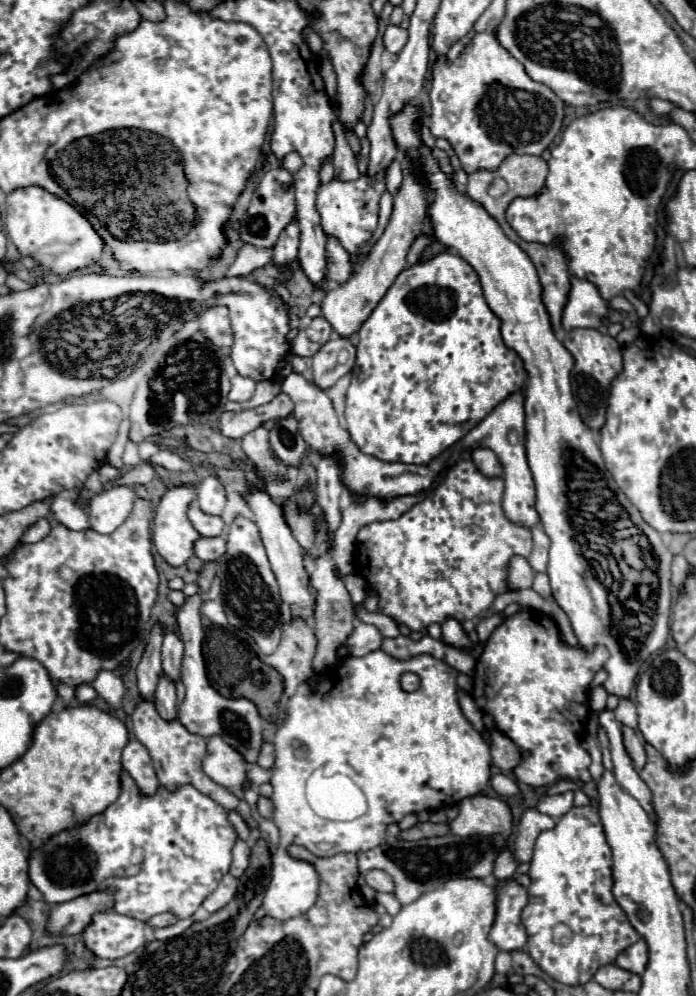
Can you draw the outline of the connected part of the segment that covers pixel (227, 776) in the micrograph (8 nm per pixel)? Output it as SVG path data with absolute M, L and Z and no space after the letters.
M212 736L208 740L206 756L202 760L202 770L208 778L212 778L220 786L228 786L228 790L236 790L238 798L244 798L242 784L246 780L246 762L228 746L220 736Z

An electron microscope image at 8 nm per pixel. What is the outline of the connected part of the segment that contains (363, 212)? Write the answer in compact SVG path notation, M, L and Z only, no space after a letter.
M384 172L372 174L372 176L362 174L358 180L352 180L352 182L332 178L328 184L318 184L316 210L320 214L322 230L328 236L338 238L348 254L362 258L360 248L372 238L372 234L378 226L378 202L384 192L386 192Z

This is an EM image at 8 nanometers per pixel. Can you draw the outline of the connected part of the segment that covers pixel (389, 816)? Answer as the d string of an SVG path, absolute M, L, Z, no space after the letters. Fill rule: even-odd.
M378 650L378 652L372 652L368 656L362 656L362 658L346 658L346 660L340 660L334 668L322 672L322 674L316 674L316 688L310 690L310 686L304 682L300 684L300 690L290 698L288 702L288 718L284 722L284 726L276 732L276 740L274 740L274 746L276 746L276 762L274 762L274 772L272 772L272 780L270 784L274 786L274 794L270 796L272 802L274 802L274 822L280 830L280 842L276 846L276 850L272 852L272 868L270 868L270 884L268 884L268 890L266 890L266 896L264 896L264 910L268 916L272 918L280 918L280 920L288 920L288 918L294 918L294 916L300 916L304 914L304 910L308 910L312 906L312 902L316 902L316 894L318 894L318 888L316 888L316 870L312 864L308 862L300 862L300 860L294 860L288 856L286 852L286 846L290 844L300 844L300 846L306 846L312 854L316 856L334 856L334 854L340 854L340 852L368 852L380 844L384 844L384 838L386 838L386 828L388 824L392 822L400 822L404 816L408 814L418 814L422 810L440 810L444 806L452 806L452 804L458 804L460 800L468 798L468 796L474 796L478 792L482 792L490 780L490 766L492 766L492 756L490 756L490 748L486 746L486 742L482 740L482 736L472 728L472 724L466 720L466 716L462 714L460 710L460 704L458 704L458 686L456 686L456 670L452 666L448 666L444 660L436 660L428 654L422 654L422 656L414 656L410 660L396 660L392 658L390 654ZM404 672L414 672L418 678L420 678L420 688L416 692L404 692L400 688L400 676ZM316 768L324 768L324 770L330 770L330 774L344 774L348 778L352 778L352 782L364 792L366 796L366 812L360 816L360 818L354 818L350 822L332 822L332 820L326 820L326 818L320 818L308 804L306 800L306 780L308 776L316 770Z

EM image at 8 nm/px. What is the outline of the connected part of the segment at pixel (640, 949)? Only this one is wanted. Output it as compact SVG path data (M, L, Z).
M640 938L636 944L632 944L628 950L620 952L618 958L616 958L616 966L628 970L628 972L634 972L634 974L642 974L644 972L644 966L648 962L648 946L646 942Z

